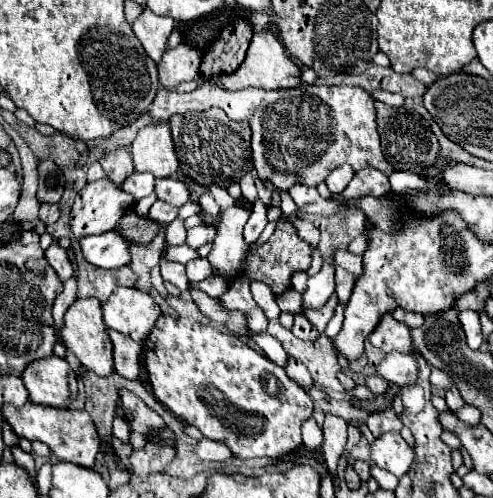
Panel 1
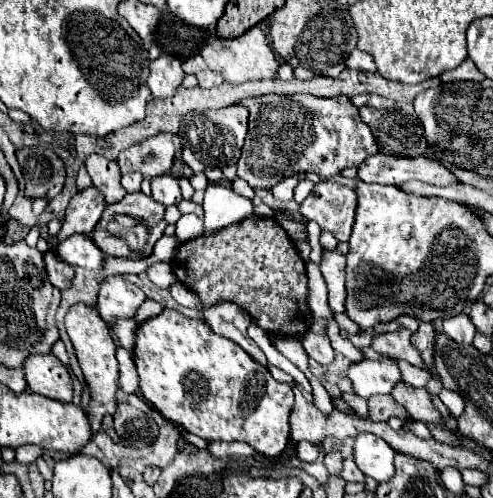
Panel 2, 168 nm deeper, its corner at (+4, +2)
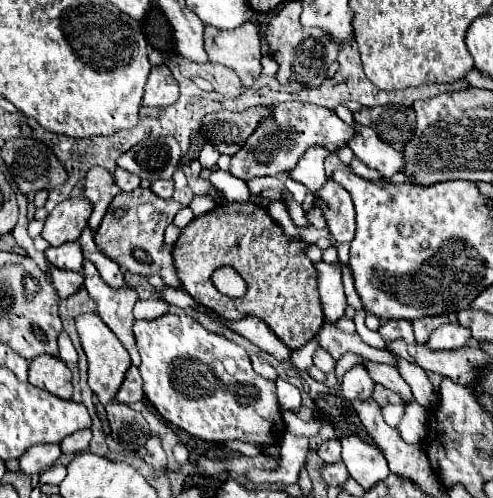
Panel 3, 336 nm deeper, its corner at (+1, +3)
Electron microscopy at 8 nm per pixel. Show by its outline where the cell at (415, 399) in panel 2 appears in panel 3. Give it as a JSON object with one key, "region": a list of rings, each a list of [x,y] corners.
{"region":[[[364,361],[368,375],[374,379],[374,383],[380,383],[384,387],[388,387],[390,391],[398,393],[404,401],[412,401],[412,391],[408,387],[408,383],[400,377],[400,373],[396,371],[396,367],[392,365],[380,365],[380,363],[372,363],[372,361]]]}

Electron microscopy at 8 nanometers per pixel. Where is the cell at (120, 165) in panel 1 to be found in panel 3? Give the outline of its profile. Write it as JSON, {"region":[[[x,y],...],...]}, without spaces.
{"region":[[[92,167],[84,181],[84,197],[92,203],[92,215],[90,215],[90,229],[96,231],[110,201],[120,193],[120,189],[114,185],[112,173],[102,167]]]}

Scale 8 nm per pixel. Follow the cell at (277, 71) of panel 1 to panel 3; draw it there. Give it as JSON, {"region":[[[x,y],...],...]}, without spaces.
{"region":[[[244,23],[242,27],[222,31],[206,25],[204,29],[204,49],[212,63],[226,65],[238,73],[244,87],[250,87],[260,75],[260,37],[254,23]]]}

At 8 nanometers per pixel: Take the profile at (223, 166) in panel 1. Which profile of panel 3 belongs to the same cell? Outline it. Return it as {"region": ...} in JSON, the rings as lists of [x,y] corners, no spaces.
{"region":[[[248,107],[244,111],[218,111],[206,115],[202,121],[202,135],[208,143],[216,145],[220,153],[234,155],[256,131],[258,123],[272,117],[270,107]]]}

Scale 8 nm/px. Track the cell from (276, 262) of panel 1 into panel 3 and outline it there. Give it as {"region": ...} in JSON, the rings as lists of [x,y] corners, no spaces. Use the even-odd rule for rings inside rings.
{"region":[[[228,201],[200,217],[194,217],[186,225],[182,235],[178,237],[172,255],[174,255],[174,263],[176,263],[178,277],[182,281],[182,287],[200,305],[204,305],[204,307],[212,309],[214,313],[218,313],[220,317],[226,317],[232,321],[238,321],[246,315],[256,315],[256,317],[264,319],[268,323],[268,327],[278,335],[278,339],[282,339],[292,351],[300,349],[306,341],[316,337],[316,333],[324,325],[324,313],[322,313],[318,285],[316,285],[318,273],[316,273],[314,263],[306,257],[306,243],[284,235],[282,227],[266,213],[266,209],[258,207],[252,201],[248,201],[248,203],[230,203]],[[222,265],[232,265],[244,277],[244,281],[248,283],[246,295],[242,295],[238,299],[230,299],[216,291],[216,287],[210,281],[210,275]]]}

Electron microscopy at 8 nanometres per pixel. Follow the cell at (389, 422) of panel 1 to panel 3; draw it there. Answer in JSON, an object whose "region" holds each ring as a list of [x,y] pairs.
{"region":[[[376,385],[374,391],[372,391],[372,399],[378,403],[378,405],[402,405],[404,401],[400,399],[398,393],[382,387],[382,385]]]}

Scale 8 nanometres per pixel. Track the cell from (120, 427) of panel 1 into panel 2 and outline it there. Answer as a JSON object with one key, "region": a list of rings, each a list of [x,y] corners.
{"region":[[[75,304],[69,308],[69,312],[65,316],[65,328],[73,342],[75,356],[83,370],[83,376],[91,388],[89,422],[91,422],[91,430],[95,434],[101,430],[101,418],[105,414],[113,414],[117,410],[115,392],[119,388],[119,370],[117,370],[117,360],[115,360],[115,340],[109,332],[107,324],[101,320],[99,312],[87,304]]]}

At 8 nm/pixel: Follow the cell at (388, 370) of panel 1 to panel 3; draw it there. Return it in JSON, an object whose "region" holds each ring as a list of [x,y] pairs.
{"region":[[[354,365],[342,379],[342,395],[348,401],[368,401],[372,397],[374,381],[364,365]]]}

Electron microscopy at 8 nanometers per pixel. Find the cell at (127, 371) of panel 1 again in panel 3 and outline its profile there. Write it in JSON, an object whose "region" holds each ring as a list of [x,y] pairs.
{"region":[[[130,367],[126,371],[126,379],[116,395],[116,403],[126,403],[126,405],[132,405],[136,401],[142,401],[144,399],[144,391],[142,391],[142,377],[140,377],[140,371],[138,367]]]}

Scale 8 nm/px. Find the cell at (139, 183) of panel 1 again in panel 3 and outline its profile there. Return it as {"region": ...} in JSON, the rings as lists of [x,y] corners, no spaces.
{"region":[[[116,169],[114,171],[114,183],[122,189],[122,191],[134,191],[140,183],[140,177],[138,175],[132,175],[128,171],[122,171],[122,169]]]}

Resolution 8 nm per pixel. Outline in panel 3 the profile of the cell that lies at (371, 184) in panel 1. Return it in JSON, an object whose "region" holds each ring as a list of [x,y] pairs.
{"region":[[[344,105],[336,107],[336,115],[354,129],[354,137],[348,141],[348,147],[368,167],[380,171],[382,175],[394,175],[404,167],[402,155],[394,151],[390,145],[386,145],[373,129],[356,123],[352,119],[352,113]]]}

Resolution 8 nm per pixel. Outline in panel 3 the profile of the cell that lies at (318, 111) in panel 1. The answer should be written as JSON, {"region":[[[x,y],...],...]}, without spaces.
{"region":[[[288,101],[280,103],[274,109],[274,117],[264,119],[260,127],[250,135],[242,151],[232,155],[230,161],[230,173],[242,181],[248,181],[252,177],[264,177],[264,175],[284,175],[294,169],[298,159],[304,155],[308,147],[314,143],[320,143],[328,147],[330,153],[336,153],[346,141],[354,135],[352,127],[348,127],[334,111],[312,105],[312,103],[302,103],[302,101]]]}

